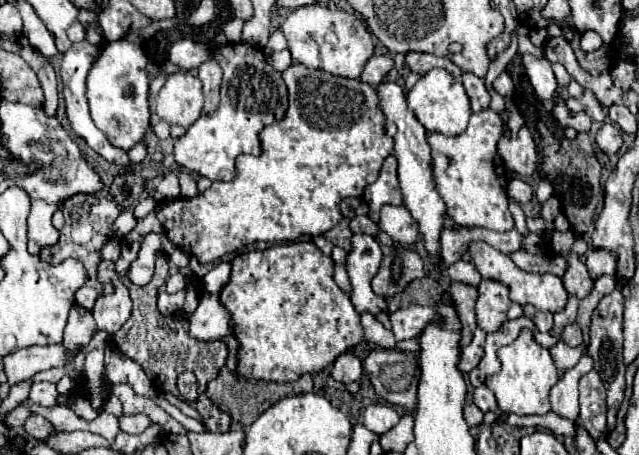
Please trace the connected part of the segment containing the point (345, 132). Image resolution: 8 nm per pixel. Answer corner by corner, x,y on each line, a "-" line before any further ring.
294,62
286,72
282,72
282,80
288,86
288,110
286,110
286,114
284,114
284,118
280,122
274,122
274,124
262,128
262,132
260,132
260,144
264,140
262,154
260,156
238,158
236,160
236,176
234,176
232,182
212,182
212,186
204,194
198,194
192,200
178,198
174,202
172,200
166,200
166,202
160,202
156,206
156,214
158,214
158,220
162,222
162,226
166,230
166,236
180,250
194,254
200,262
214,262
216,258
222,258
226,254
232,254
232,252
236,252
242,246
252,244
252,242
270,242
270,244
274,244
274,242
290,242
290,240
296,240
296,238
300,238
304,234
308,234
308,236
324,234
326,230
330,230
332,226
336,226
340,222
340,218
342,218
340,214
336,214
338,204
344,198
350,198
350,196
360,198
362,192
364,192
364,188
378,178
378,172
380,172
382,162
386,160
386,156
390,156
394,152
394,140
386,132
386,114
382,112
382,108
378,104
378,94
376,94
376,88
374,86
370,86
366,82
360,82
360,80
332,76
332,74
328,74
324,70
312,70
312,68
306,68
306,66
298,64
298,62

